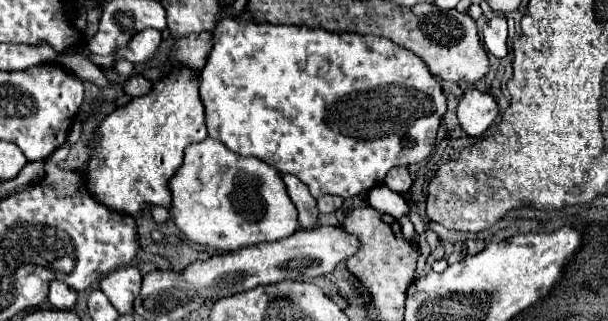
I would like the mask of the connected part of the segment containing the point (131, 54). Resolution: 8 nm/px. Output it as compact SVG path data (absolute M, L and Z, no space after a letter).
M145 29L137 33L127 47L119 49L117 53L129 59L131 63L147 63L161 45L161 33L157 29Z

